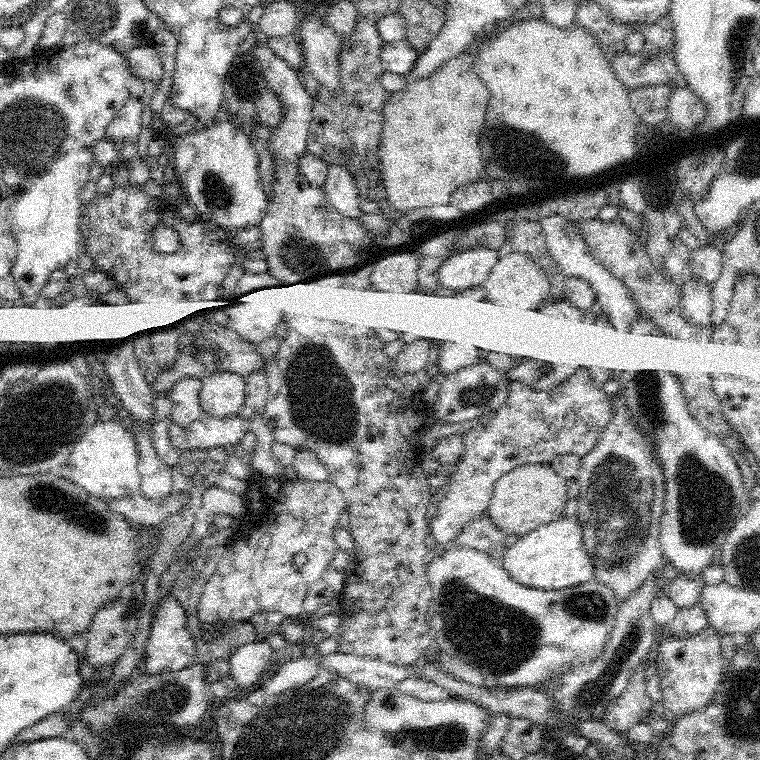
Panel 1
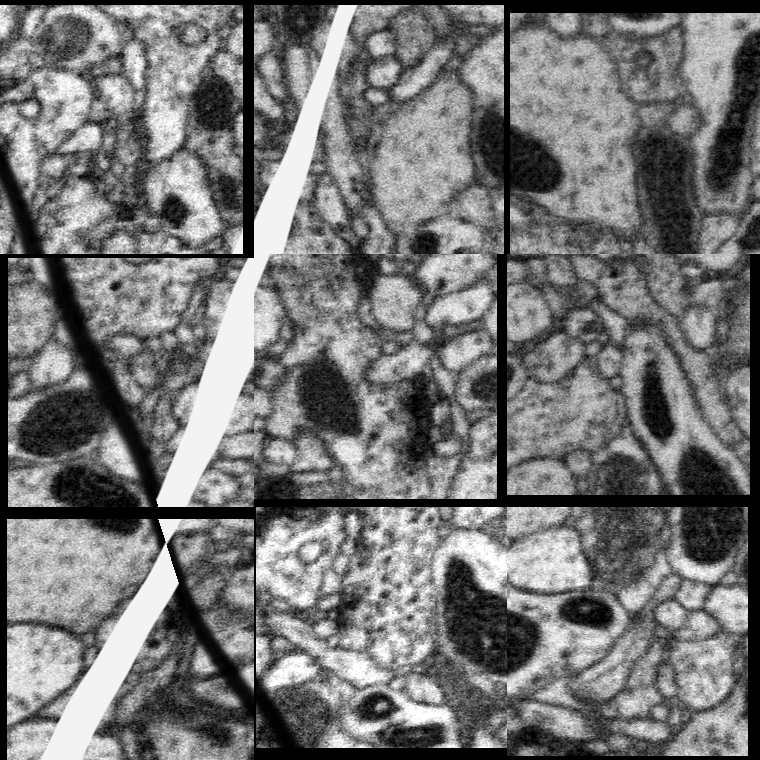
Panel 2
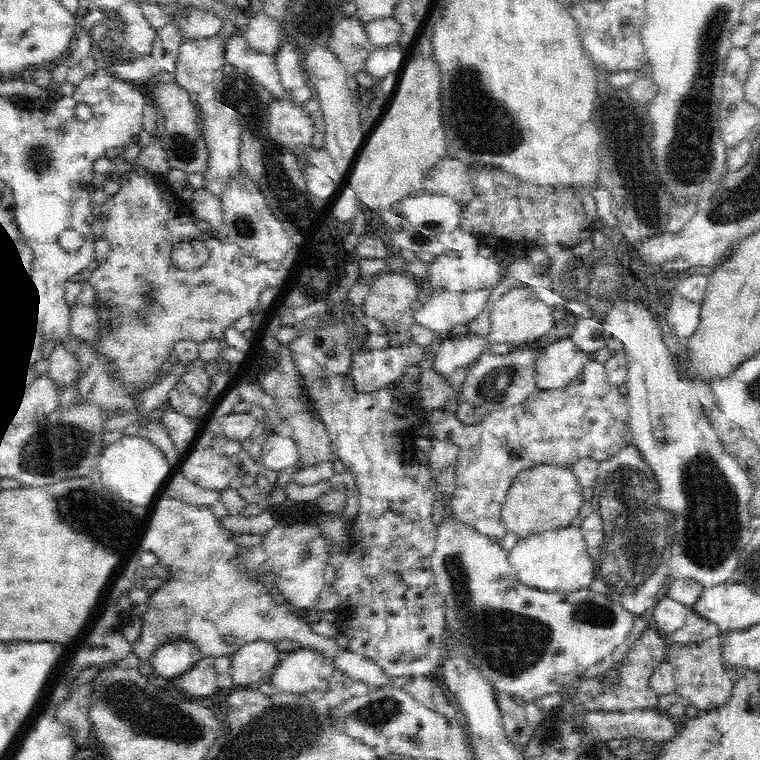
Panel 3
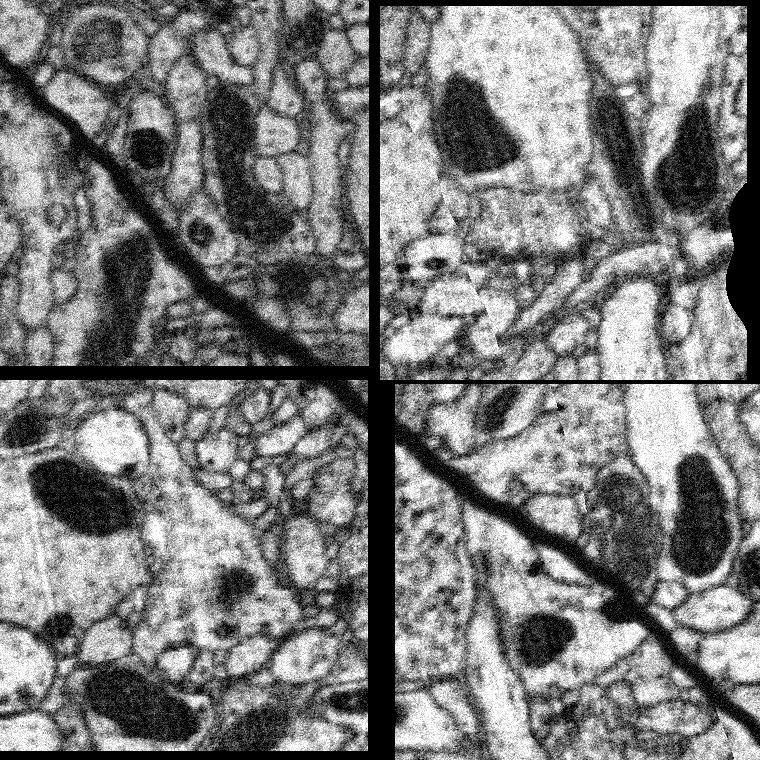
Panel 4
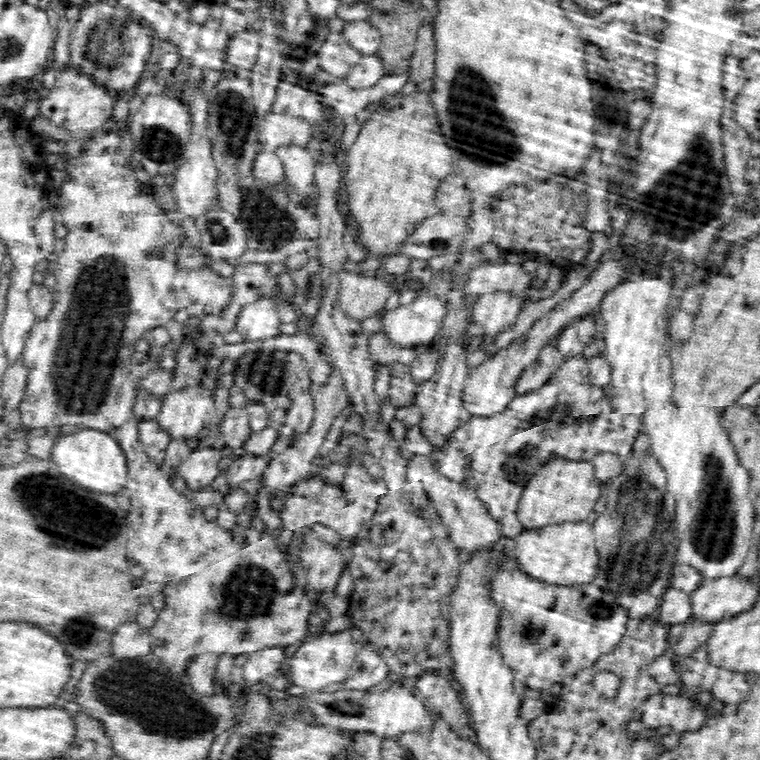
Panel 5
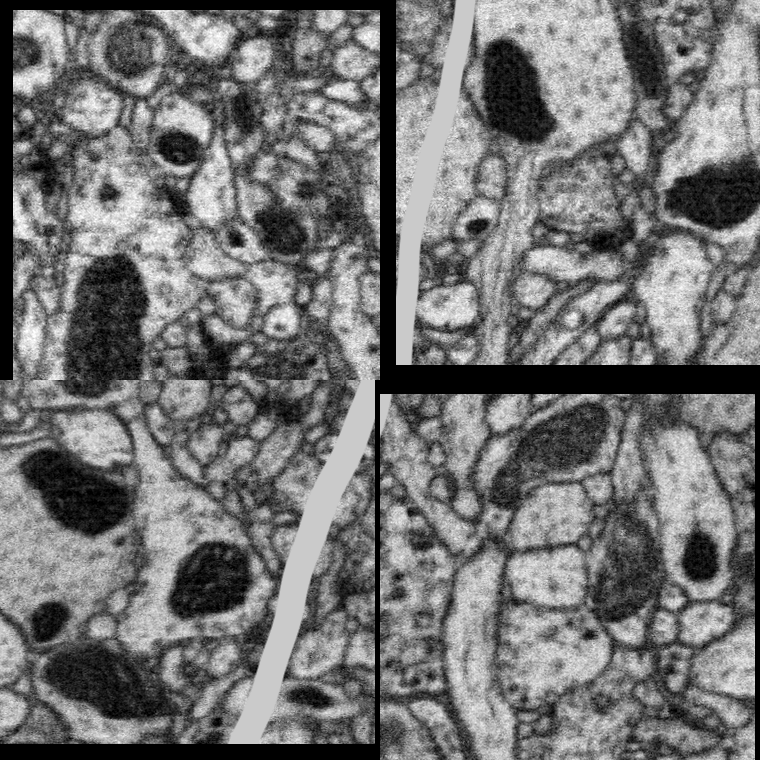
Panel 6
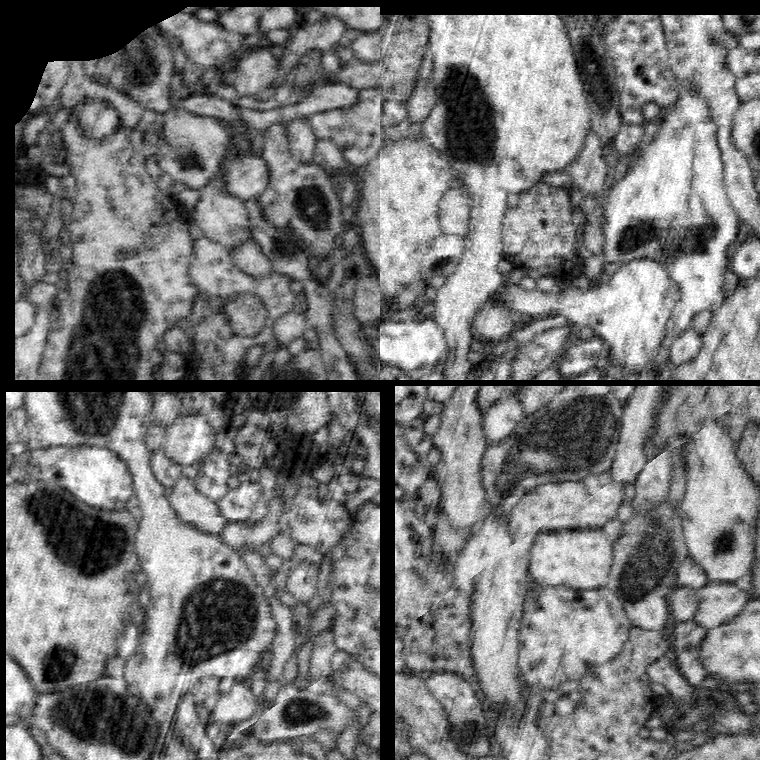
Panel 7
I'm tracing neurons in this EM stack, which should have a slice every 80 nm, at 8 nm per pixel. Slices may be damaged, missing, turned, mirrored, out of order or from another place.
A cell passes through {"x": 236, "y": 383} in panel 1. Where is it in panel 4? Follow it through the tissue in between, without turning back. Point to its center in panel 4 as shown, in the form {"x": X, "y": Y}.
{"x": 218, "y": 386}

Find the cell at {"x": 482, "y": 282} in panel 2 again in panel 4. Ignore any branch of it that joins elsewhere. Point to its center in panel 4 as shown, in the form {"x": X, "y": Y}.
{"x": 418, "y": 343}

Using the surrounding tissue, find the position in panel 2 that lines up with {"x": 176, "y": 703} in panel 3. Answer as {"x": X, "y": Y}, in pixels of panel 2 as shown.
{"x": 219, "y": 710}

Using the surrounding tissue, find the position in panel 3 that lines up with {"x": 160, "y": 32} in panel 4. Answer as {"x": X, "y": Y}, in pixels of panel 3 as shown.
{"x": 172, "y": 23}

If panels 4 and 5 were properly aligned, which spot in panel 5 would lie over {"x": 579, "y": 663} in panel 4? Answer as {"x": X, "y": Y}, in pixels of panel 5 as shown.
{"x": 564, "y": 657}

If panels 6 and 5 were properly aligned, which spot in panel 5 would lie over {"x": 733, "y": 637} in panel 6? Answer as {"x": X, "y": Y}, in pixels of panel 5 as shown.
{"x": 743, "y": 615}

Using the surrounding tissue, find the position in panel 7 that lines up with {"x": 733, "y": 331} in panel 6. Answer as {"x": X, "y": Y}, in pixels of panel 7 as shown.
{"x": 697, "y": 368}

